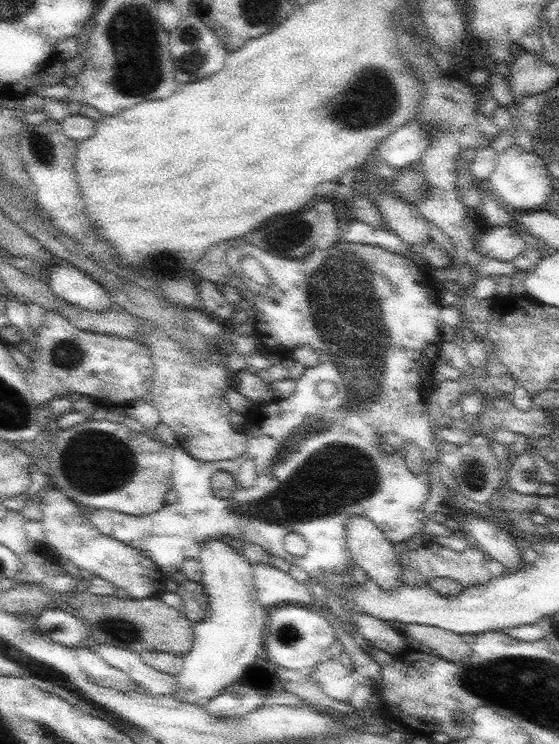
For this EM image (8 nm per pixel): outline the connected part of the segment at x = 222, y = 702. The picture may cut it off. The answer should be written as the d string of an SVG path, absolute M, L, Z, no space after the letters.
M234 683L230 687L226 687L224 693L220 693L218 696L210 699L208 705L205 706L206 710L208 710L210 714L214 714L215 717L218 716L218 718L240 718L240 716L246 716L246 714L254 712L256 708L262 706L264 698L258 696L253 688L248 688L248 684L253 683Z

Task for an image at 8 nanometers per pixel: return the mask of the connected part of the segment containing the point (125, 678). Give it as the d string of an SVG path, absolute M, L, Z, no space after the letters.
M80 645L75 647L75 652L84 672L94 683L122 692L140 688L138 683L126 671L108 664L98 651Z

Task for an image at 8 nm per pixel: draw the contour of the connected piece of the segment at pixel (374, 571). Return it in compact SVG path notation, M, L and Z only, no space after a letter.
M356 515L348 521L347 547L351 555L352 565L365 570L368 578L376 581L380 589L389 592L402 583L402 564L398 558L395 544L368 517Z

